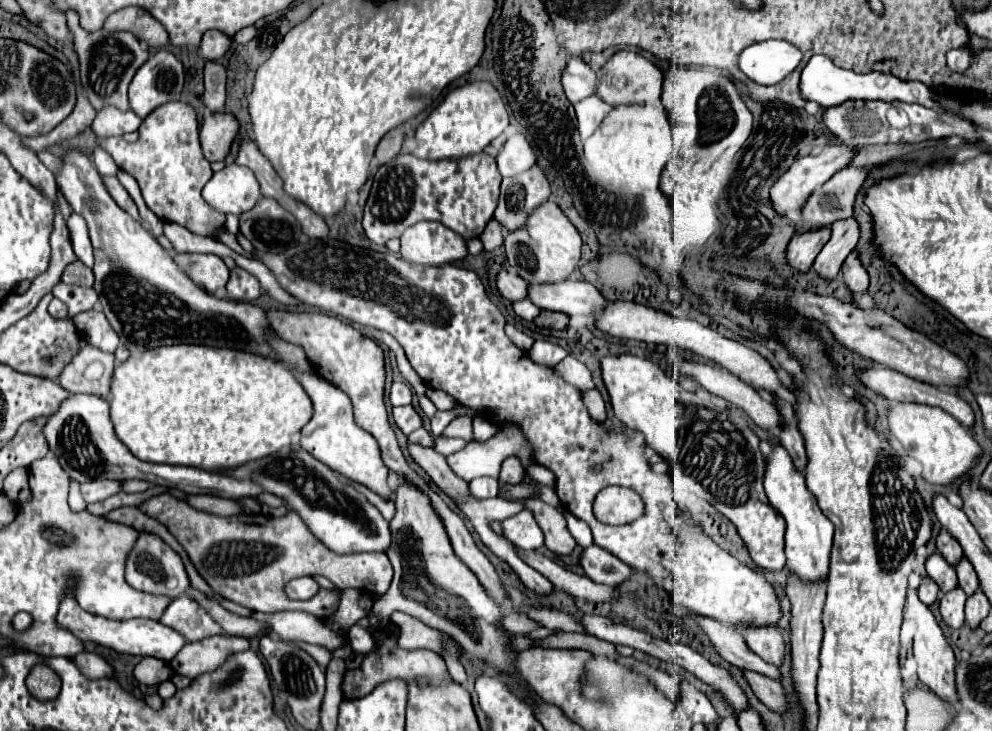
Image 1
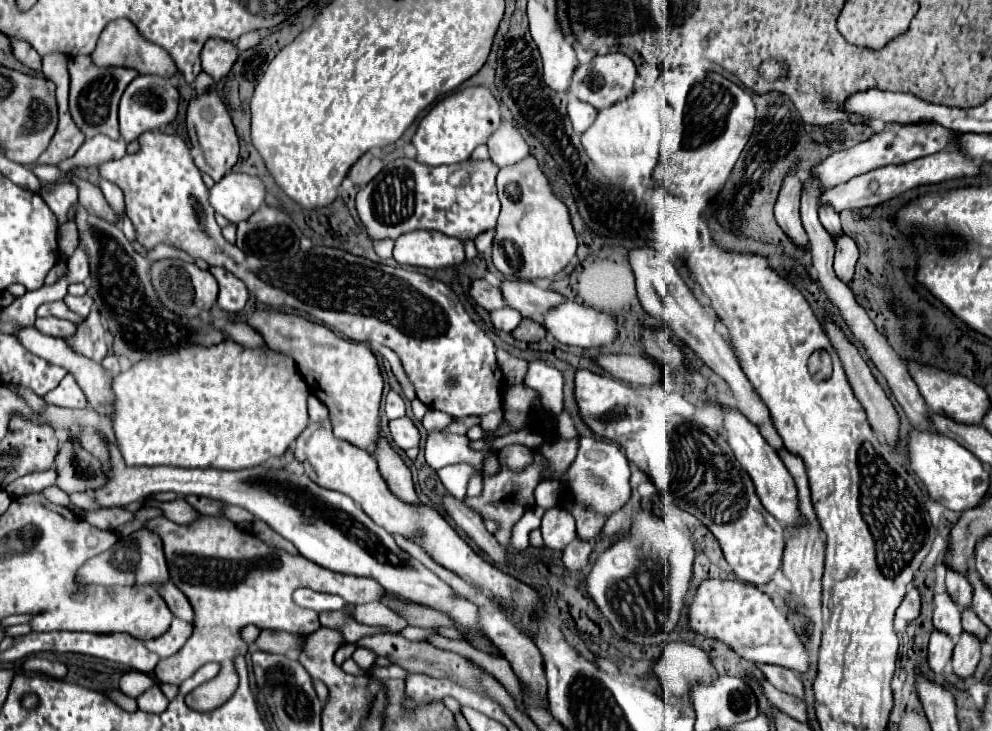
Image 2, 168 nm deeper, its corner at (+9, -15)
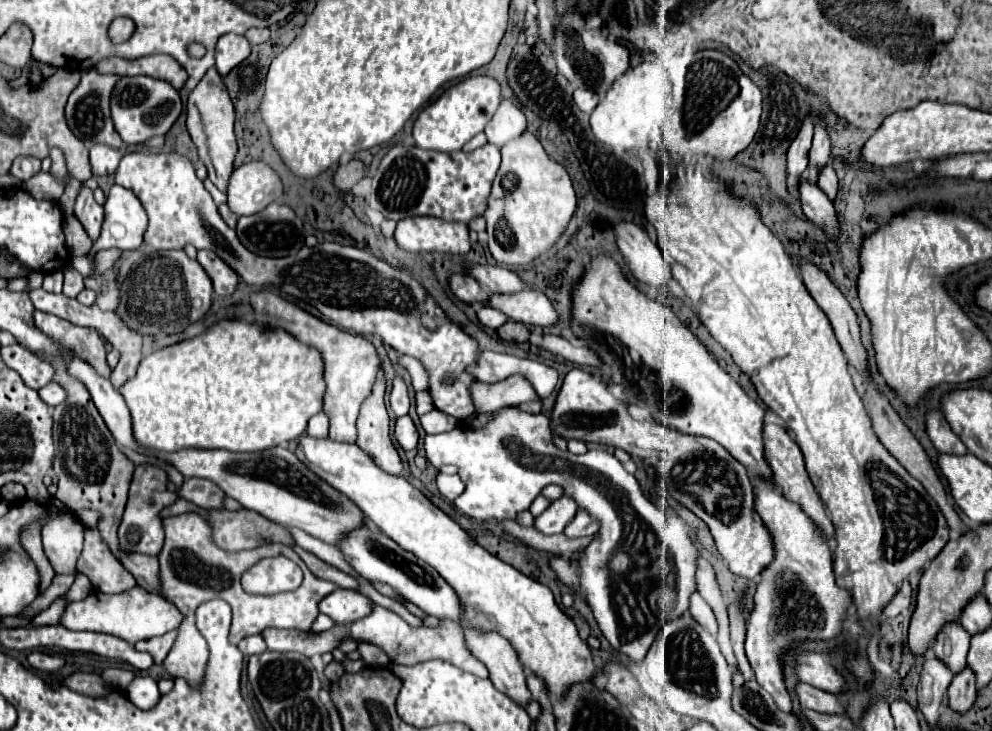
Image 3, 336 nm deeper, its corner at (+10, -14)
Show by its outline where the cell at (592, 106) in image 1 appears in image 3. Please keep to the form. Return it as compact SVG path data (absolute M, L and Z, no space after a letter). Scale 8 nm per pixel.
M576 89L576 91L574 91L574 103L578 105L580 111L584 111L584 113L590 115L590 113L594 111L594 107L598 105L598 95L594 95L592 91Z

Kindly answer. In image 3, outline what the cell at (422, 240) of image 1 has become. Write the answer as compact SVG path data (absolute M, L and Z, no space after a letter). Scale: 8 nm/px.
M436 217L402 219L394 239L406 253L466 255L470 251L468 227L462 223L446 223Z

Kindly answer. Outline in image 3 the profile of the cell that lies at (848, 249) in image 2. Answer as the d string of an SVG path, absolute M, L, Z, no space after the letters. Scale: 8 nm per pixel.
M804 179L800 181L800 203L808 221L812 221L816 227L822 227L826 235L838 235L838 227L834 227L834 205L826 201L828 197L816 185L810 185Z

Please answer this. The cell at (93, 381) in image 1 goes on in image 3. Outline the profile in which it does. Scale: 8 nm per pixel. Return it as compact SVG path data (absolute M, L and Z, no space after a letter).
M54 381L48 383L46 387L42 387L38 393L40 393L42 401L48 403L50 407L56 407L58 403L64 403L64 401L66 401L66 389L64 389L62 385L54 383Z

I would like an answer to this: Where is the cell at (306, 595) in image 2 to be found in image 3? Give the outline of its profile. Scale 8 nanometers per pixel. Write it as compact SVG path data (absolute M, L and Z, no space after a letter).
M336 589L320 601L320 613L332 617L340 625L366 617L370 613L370 599L352 589Z

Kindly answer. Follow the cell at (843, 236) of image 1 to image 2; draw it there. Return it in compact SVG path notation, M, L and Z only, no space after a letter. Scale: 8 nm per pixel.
M831 206L819 208L819 220L821 220L821 224L825 226L825 230L827 230L831 236L843 234L841 222L839 222L839 212L835 212Z

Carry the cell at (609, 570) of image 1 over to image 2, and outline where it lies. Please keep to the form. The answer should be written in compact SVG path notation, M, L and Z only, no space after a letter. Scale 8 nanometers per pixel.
M575 536L575 540L567 544L567 548L563 548L563 564L569 570L579 570L589 562L589 554L591 554L591 544Z

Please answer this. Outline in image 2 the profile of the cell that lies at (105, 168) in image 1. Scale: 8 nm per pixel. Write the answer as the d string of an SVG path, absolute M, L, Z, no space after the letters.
M101 180L99 188L103 190L103 194L105 194L109 206L113 208L113 212L117 214L119 224L121 224L123 218L125 218L125 200L123 200L123 192L121 192L121 188L115 186L115 184L111 184L111 182L107 182L107 180Z

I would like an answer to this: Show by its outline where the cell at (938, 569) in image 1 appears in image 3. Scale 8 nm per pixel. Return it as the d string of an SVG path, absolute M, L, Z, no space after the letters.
M960 621L944 623L932 645L934 655L942 659L952 673L958 673L966 665L966 653L970 647L970 635L966 635L966 629L960 625Z

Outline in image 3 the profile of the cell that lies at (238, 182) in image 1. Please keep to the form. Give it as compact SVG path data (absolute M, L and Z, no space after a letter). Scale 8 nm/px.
M246 163L230 175L228 181L228 207L238 217L254 215L272 201L282 199L280 177L266 167L266 163Z

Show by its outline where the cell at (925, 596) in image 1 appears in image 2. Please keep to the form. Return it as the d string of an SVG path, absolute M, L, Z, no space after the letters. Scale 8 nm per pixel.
M911 588L907 594L905 594L905 598L903 598L903 602L901 602L901 606L897 608L897 618L903 618L903 620L907 620L907 622L911 622L911 620L915 620L917 616L919 616L919 610L921 610L921 600L919 600L919 592L915 590L915 588Z

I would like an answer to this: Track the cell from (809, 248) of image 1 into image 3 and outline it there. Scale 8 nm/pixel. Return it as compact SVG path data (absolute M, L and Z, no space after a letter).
M806 117L798 137L792 141L792 145L788 149L788 155L786 155L786 183L788 183L788 193L790 195L798 193L800 179L806 171L808 151L810 151L810 143L812 143L812 129L814 129L814 123L812 123L810 117Z

